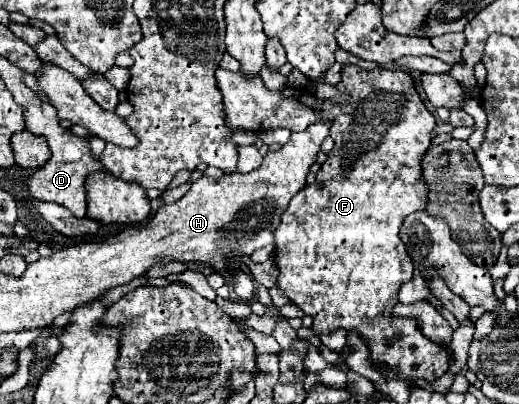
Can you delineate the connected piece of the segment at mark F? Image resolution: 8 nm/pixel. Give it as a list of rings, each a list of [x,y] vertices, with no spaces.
[[[346,65],[342,67],[342,81],[336,85],[340,93],[350,95],[350,103],[342,107],[316,99],[316,95],[306,89],[286,87],[282,91],[268,91],[260,77],[244,79],[244,75],[224,69],[216,71],[216,81],[224,97],[226,125],[232,131],[268,131],[278,127],[304,131],[310,123],[332,121],[330,137],[336,145],[330,151],[328,161],[316,173],[316,183],[294,195],[274,235],[276,265],[280,269],[278,287],[292,303],[314,319],[312,331],[316,335],[340,327],[358,331],[370,349],[370,357],[388,363],[400,377],[422,377],[426,381],[442,377],[450,365],[448,349],[424,337],[414,319],[392,317],[392,307],[398,303],[398,289],[412,279],[414,271],[412,259],[400,241],[400,225],[410,213],[426,207],[428,191],[422,179],[420,161],[430,147],[432,129],[436,125],[434,115],[424,107],[414,89],[412,77],[404,71],[390,71],[384,67],[366,71],[358,65]]]

